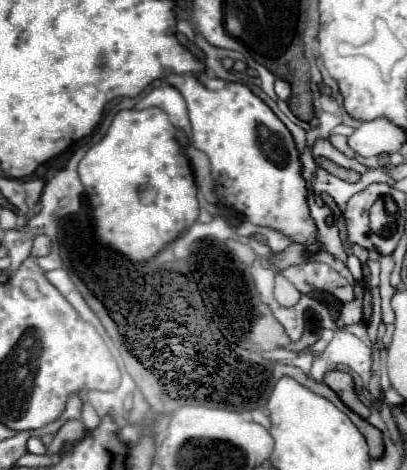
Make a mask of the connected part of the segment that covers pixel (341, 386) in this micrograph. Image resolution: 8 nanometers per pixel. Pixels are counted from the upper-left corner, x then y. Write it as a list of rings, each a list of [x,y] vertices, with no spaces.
[[[328,372],[324,382],[340,396],[340,400],[352,410],[356,412],[362,420],[368,420],[370,416],[370,410],[358,400],[356,392],[354,392],[354,380],[348,372]]]

